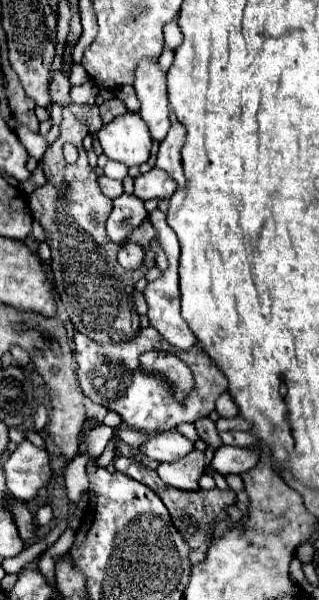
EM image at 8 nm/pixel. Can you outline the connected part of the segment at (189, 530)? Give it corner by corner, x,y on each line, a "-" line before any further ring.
118,457
114,459
114,467
116,471
144,483
146,487
152,487
152,491
162,499
162,503
168,507
170,511
170,517
172,517
172,523
176,525
176,529
184,535
184,539
188,541
192,553
190,553
190,559
192,563
198,563
204,559
206,551
208,551
208,545
210,545
210,535
212,535
212,529
210,529
210,523
212,519
220,517
224,519
226,513
224,513
224,507
226,505
232,505
236,501
236,495
232,491
220,491
220,489
210,489
210,491
180,491
180,489
172,489
172,487
166,487
160,477
156,475
156,471
150,471
138,463
134,463
130,457

